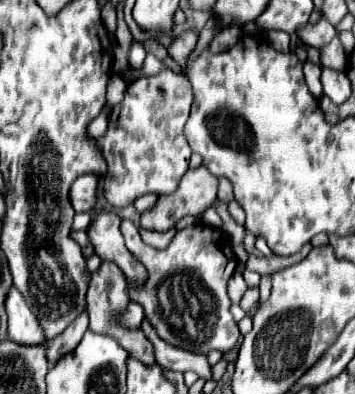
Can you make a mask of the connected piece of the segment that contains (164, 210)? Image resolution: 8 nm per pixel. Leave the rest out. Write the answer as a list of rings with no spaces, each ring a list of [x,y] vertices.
[[[199,166],[195,170],[187,170],[187,174],[181,178],[181,182],[173,194],[159,194],[155,206],[141,214],[141,228],[165,232],[171,226],[175,226],[175,222],[187,214],[193,214],[193,216],[203,214],[215,202],[217,188],[219,188],[219,178],[213,176],[205,166]]]

